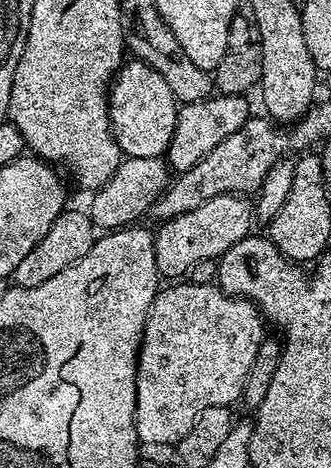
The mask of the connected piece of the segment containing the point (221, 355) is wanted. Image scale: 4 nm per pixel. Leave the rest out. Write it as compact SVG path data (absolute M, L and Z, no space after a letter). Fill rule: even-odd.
M186 282L163 286L146 318L134 410L134 428L142 445L176 445L204 409L237 404L264 338L264 316L251 299L227 295L213 282Z

